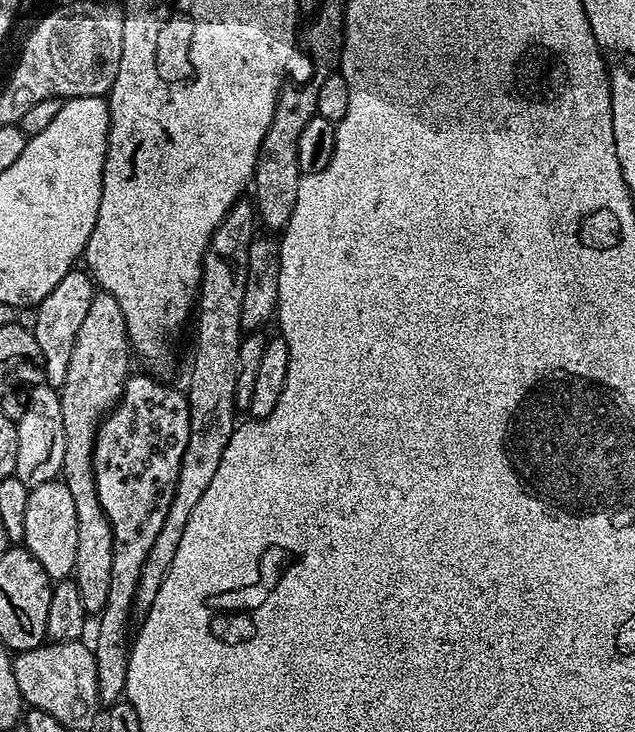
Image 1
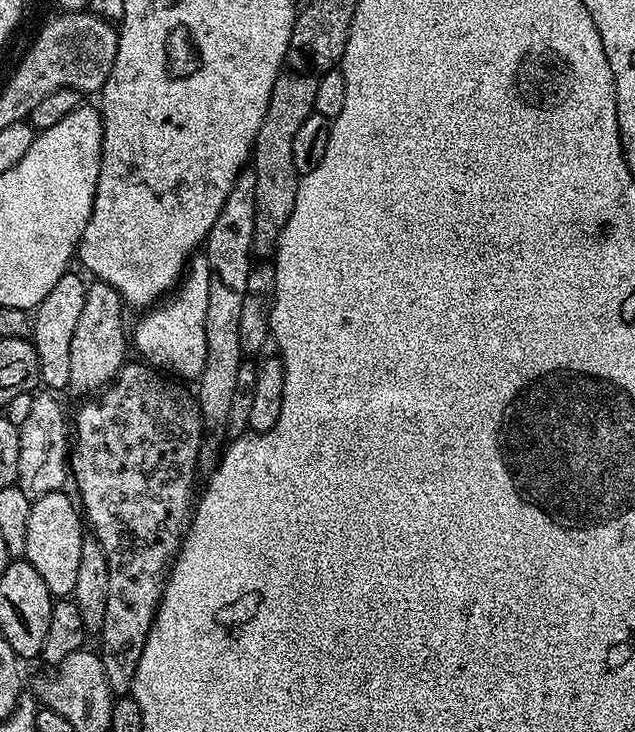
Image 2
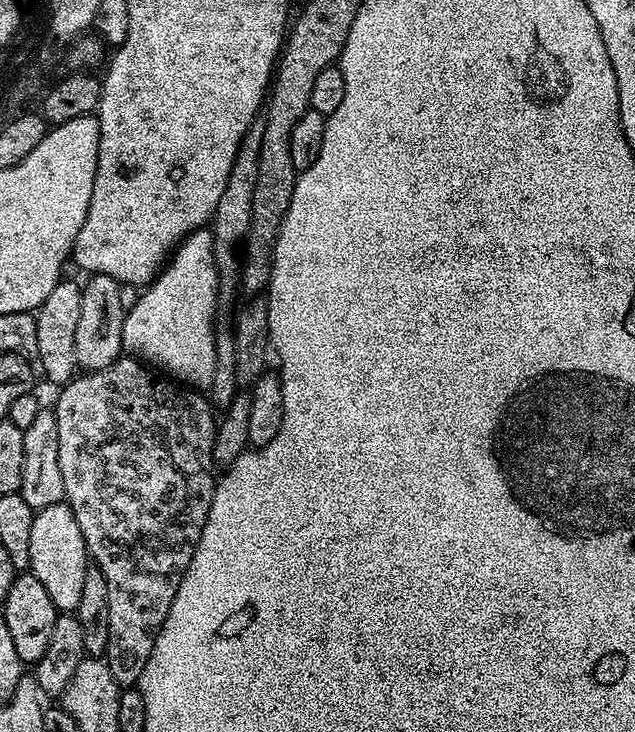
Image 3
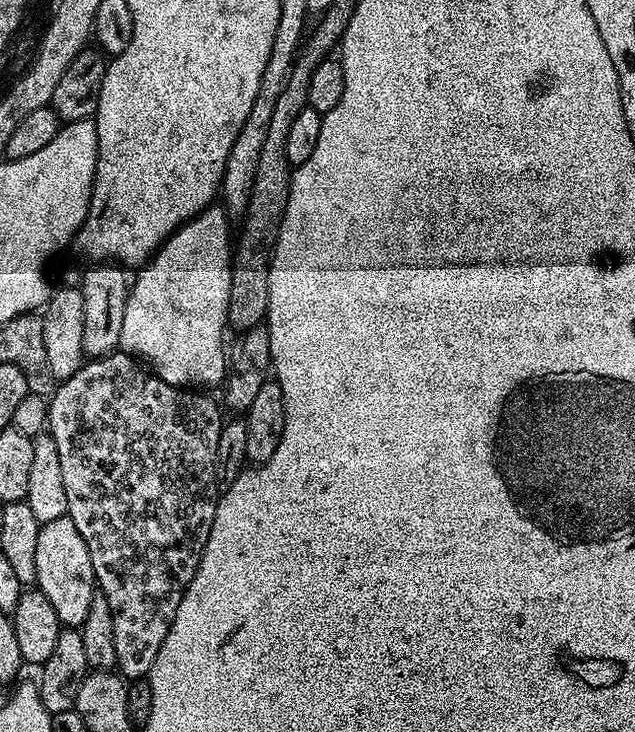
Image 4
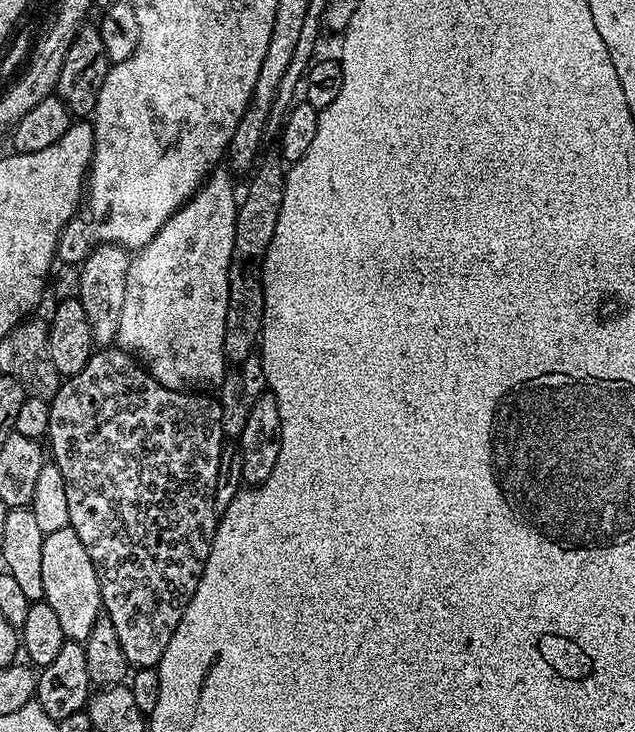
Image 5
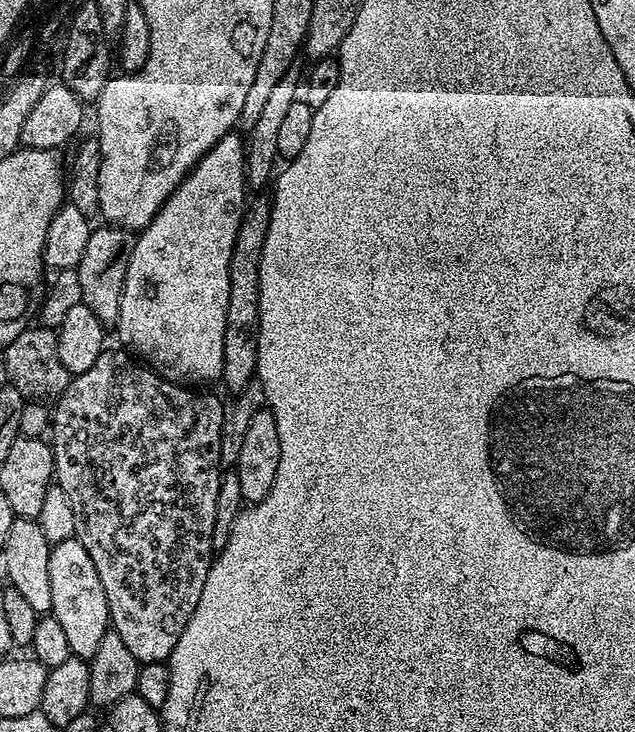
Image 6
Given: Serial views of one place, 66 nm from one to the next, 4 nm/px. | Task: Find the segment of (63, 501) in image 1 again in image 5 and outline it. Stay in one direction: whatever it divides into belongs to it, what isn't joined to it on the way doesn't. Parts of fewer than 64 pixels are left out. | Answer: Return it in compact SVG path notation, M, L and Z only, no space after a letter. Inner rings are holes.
M69 526L62 530L47 533L42 542L42 588L43 603L54 610L58 623L62 625L65 640L90 638L90 630L94 630L94 622L102 615L104 599L100 593L98 574L94 570L94 562L90 562L90 554L86 554L86 546L82 546L82 538L74 534Z

